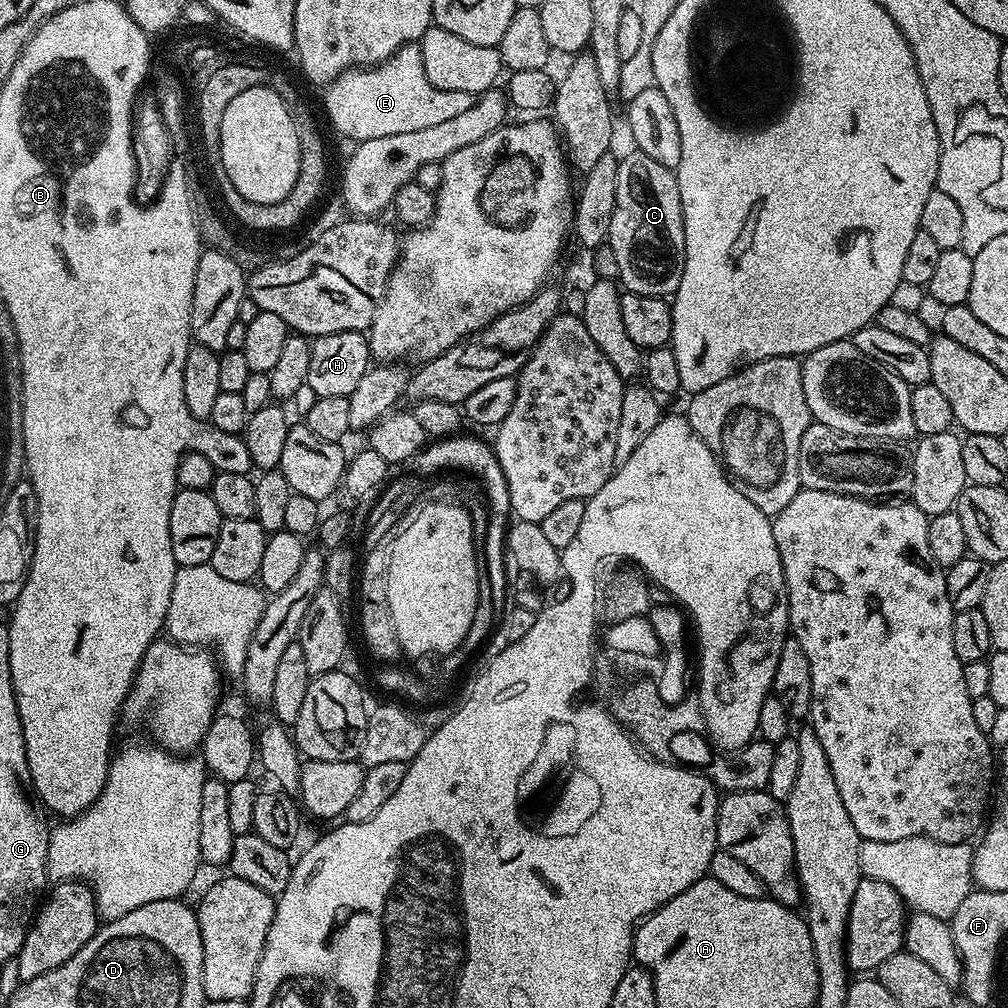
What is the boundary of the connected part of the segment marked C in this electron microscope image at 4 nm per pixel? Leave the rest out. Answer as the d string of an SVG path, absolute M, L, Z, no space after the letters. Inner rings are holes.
M632 150L628 157L620 160L618 195L614 198L614 218L610 218L606 243L614 250L614 258L618 258L619 283L627 291L661 298L675 294L682 282L684 269L684 215L680 187L673 169L661 166L639 150Z

